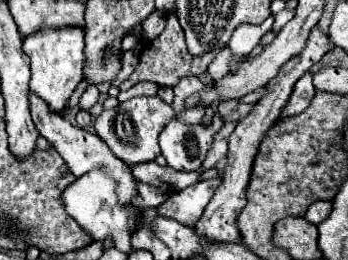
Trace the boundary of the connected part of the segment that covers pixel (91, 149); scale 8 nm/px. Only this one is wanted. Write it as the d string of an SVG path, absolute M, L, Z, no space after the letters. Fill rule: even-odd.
M31 94L31 102L29 104L31 104L33 122L35 122L37 130L39 130L39 134L43 138L47 138L55 146L55 150L65 158L67 166L71 168L71 172L75 176L83 176L85 172L103 166L119 182L119 186L117 186L117 190L119 190L119 202L121 204L129 204L131 202L131 198L135 194L135 184L133 184L135 180L133 180L131 172L127 170L127 166L119 158L115 158L111 154L111 150L107 150L107 144L97 134L91 134L91 132L87 132L87 130L83 130L79 126L69 124L61 114L51 114L51 110L47 110L47 102L43 102L43 98L35 98L35 94Z

